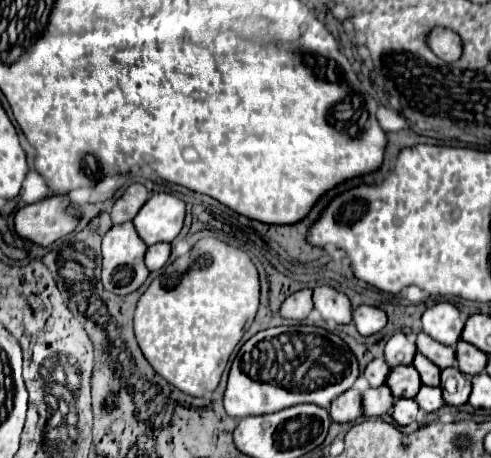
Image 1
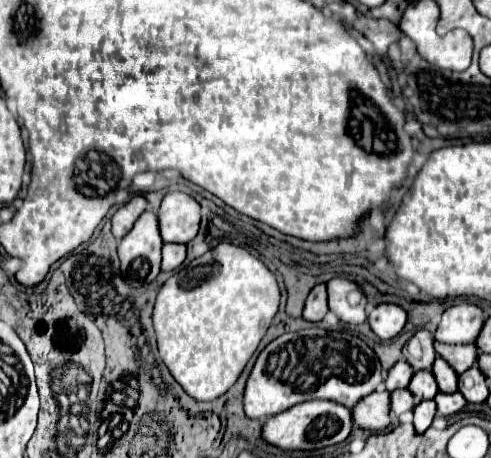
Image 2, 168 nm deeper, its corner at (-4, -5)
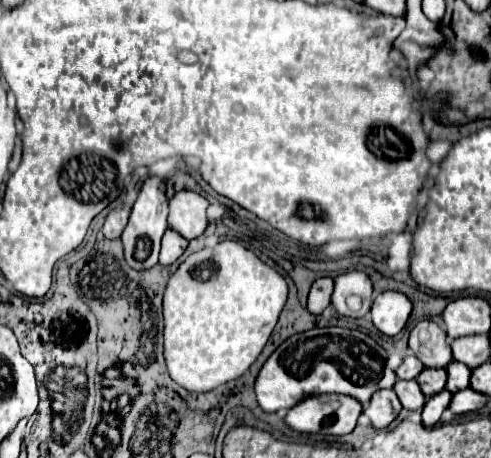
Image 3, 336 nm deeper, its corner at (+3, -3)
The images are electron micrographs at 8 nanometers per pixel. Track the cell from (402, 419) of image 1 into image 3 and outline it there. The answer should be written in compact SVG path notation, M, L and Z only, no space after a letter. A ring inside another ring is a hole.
M441 391L441 393L433 395L433 397L429 397L429 403L425 403L425 409L423 409L423 423L429 425L429 427L437 425L441 415L443 415L443 411L451 403L451 397L453 395L449 391Z

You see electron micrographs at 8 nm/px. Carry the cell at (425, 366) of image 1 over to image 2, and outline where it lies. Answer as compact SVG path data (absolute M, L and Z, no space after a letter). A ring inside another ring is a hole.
M436 357L434 365L432 365L432 375L434 375L436 385L442 393L454 393L456 391L456 377L458 375L442 357Z

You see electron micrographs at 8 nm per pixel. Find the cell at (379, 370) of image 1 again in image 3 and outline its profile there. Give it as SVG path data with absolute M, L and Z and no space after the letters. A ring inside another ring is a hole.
M409 355L409 357L405 357L403 365L401 365L395 373L397 373L399 379L417 379L417 375L419 375L423 369L425 369L425 365L423 365L415 355Z

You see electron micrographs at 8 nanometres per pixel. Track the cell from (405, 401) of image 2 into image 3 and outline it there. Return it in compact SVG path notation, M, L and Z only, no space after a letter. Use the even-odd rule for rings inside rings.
M399 379L393 389L395 389L395 393L401 399L401 405L405 409L415 411L415 409L423 409L425 407L425 395L423 395L423 391L421 391L421 387L419 387L417 381Z

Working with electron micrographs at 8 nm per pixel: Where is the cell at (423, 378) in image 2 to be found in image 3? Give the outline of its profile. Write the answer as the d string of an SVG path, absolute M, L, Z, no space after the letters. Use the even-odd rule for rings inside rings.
M425 369L417 381L421 383L421 389L425 391L425 395L437 395L439 391L445 389L447 383L447 371L445 369Z

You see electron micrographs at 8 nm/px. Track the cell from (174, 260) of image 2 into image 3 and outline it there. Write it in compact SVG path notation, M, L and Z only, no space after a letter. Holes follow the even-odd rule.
M167 229L163 235L163 243L161 243L161 255L159 255L159 263L161 265L171 265L173 261L177 261L183 251L187 249L187 239L183 239L177 231Z

